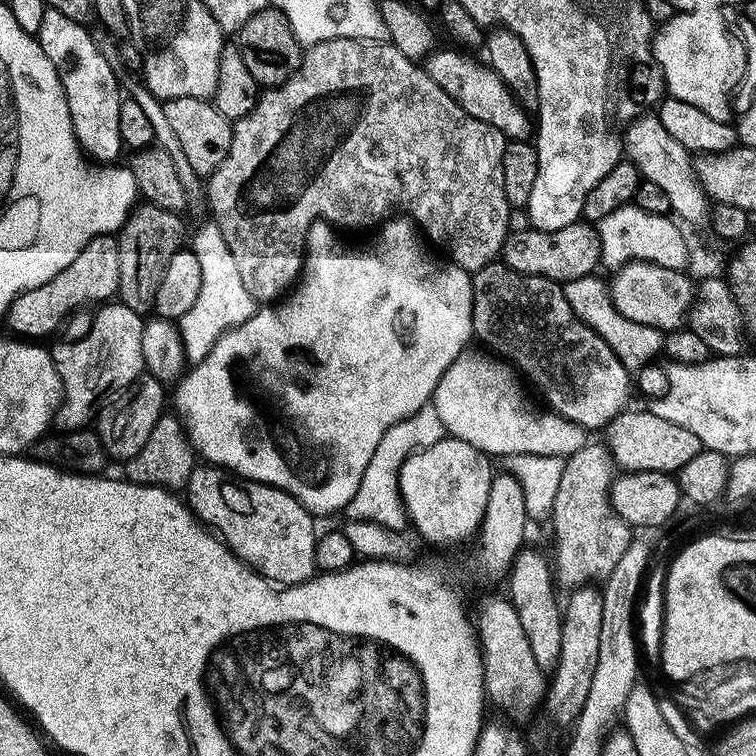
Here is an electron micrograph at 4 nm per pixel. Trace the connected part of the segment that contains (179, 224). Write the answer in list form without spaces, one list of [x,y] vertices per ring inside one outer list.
[[[147,202],[137,203],[118,233],[118,278],[120,279],[119,303],[141,314],[151,313],[154,298],[158,294],[158,282],[166,274],[166,266],[176,252],[181,251],[184,240],[184,224],[181,213],[171,212]]]

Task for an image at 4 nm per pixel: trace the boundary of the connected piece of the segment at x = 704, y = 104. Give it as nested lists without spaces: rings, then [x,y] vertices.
[[[720,10],[677,11],[669,21],[655,29],[652,53],[664,75],[667,95],[674,100],[698,106],[718,122],[729,122],[732,116],[732,91],[740,84],[748,68],[748,52],[732,33],[725,13]]]

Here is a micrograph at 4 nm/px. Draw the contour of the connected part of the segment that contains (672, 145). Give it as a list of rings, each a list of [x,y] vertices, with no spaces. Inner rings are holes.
[[[643,113],[627,125],[624,132],[625,157],[632,161],[643,179],[655,182],[661,190],[666,190],[670,198],[672,212],[688,224],[700,224],[710,216],[710,201],[704,188],[696,180],[693,157],[680,142],[675,141],[662,126],[659,115]]]

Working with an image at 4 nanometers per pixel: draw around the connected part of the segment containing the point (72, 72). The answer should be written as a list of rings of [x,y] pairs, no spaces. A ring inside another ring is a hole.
[[[48,8],[42,18],[38,39],[46,58],[50,58],[60,75],[80,151],[96,162],[116,162],[119,161],[116,159],[120,156],[120,150],[122,151],[118,128],[122,84],[120,88],[115,72],[92,42],[86,28],[83,23],[66,18],[65,14],[56,9]]]

